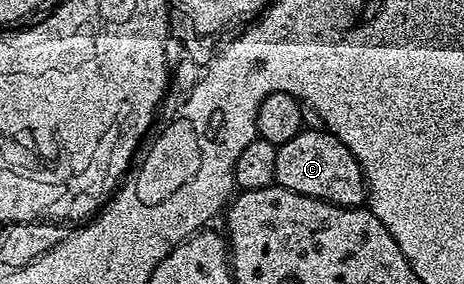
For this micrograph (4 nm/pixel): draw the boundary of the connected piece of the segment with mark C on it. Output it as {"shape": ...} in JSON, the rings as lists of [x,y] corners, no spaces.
{"shape":[[[300,130],[294,140],[286,140],[276,148],[275,185],[302,196],[332,202],[336,206],[363,207],[366,202],[366,183],[364,173],[356,157],[327,130]]]}

